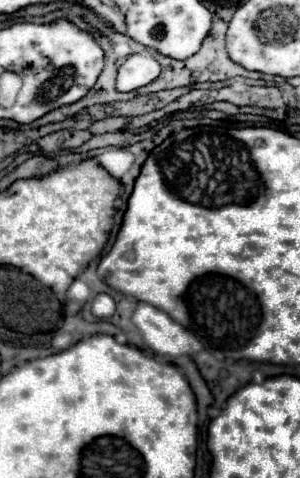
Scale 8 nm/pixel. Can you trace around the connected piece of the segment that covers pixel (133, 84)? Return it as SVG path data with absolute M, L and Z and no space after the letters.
M133 54L129 56L117 74L117 90L133 92L147 84L151 84L159 76L159 62L149 54Z

